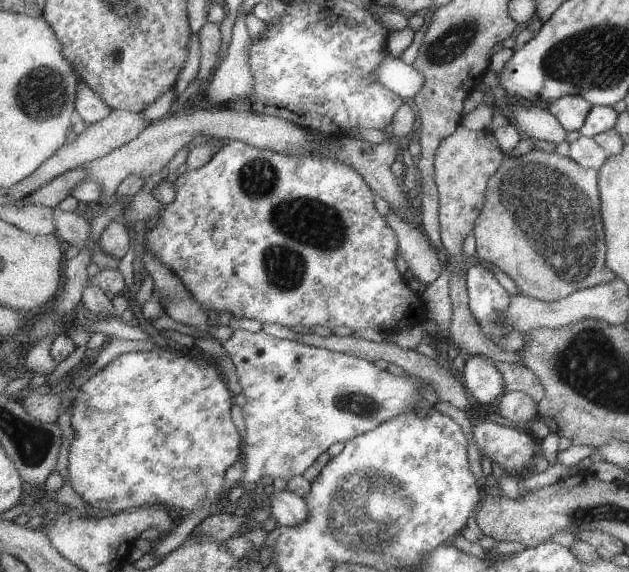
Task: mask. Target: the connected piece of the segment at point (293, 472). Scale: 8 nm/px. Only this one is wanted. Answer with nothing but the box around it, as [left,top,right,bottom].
[219,327,421,489]

